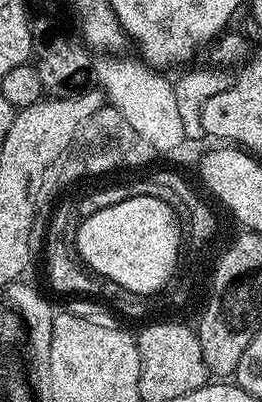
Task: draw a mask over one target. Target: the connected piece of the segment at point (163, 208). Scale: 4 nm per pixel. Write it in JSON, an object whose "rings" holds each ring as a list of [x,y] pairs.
{"rings":[[[140,195],[104,207],[84,218],[78,229],[77,256],[82,265],[99,278],[107,277],[114,287],[154,289],[174,265],[174,245],[184,245],[181,231],[174,233],[177,219],[172,206],[160,199]]]}

